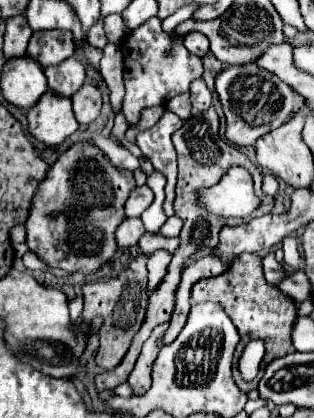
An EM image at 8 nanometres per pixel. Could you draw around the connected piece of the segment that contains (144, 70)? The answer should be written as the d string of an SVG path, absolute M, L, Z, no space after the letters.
M157 17L149 19L121 43L123 59L125 59L125 99L123 99L123 113L127 123L139 121L139 111L149 105L165 105L179 93L189 89L189 83L203 73L203 63L199 57L189 55L183 47L181 39L171 49L171 33L161 31L161 21Z

